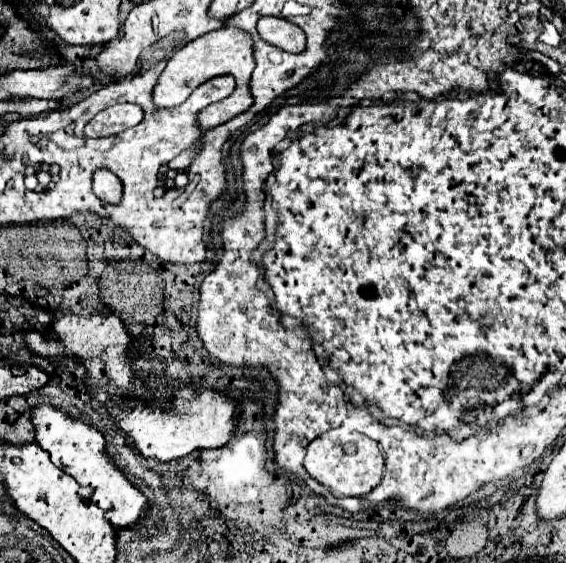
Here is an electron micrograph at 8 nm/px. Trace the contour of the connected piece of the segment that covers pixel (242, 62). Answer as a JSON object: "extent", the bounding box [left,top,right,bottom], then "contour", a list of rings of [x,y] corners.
{"extent":[154,27,254,107],"contour":[[[220,27],[218,31],[210,31],[202,37],[196,37],[188,45],[184,45],[180,51],[174,53],[174,57],[168,61],[166,69],[162,71],[156,87],[154,87],[154,105],[156,107],[176,107],[184,103],[190,93],[202,85],[206,79],[214,79],[218,75],[238,75],[238,91],[248,89],[250,73],[254,71],[254,41],[250,33],[238,29],[238,27]]]}

